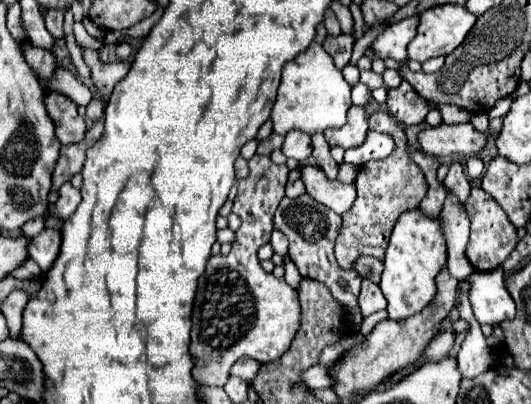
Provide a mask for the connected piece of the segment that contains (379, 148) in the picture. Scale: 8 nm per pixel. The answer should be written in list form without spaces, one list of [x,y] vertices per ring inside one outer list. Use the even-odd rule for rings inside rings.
[[[368,131],[368,139],[360,145],[360,147],[354,147],[354,149],[346,149],[344,153],[344,163],[350,163],[350,165],[364,165],[372,159],[384,159],[392,153],[394,149],[394,141],[390,135],[384,135],[384,133],[378,133],[378,131]]]

